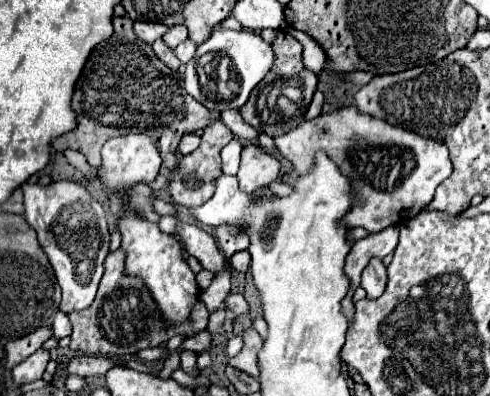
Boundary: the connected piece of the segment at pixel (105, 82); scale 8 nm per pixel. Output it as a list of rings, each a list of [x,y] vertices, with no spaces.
[[[114,17],[112,25],[114,25],[112,37],[106,39],[104,43],[98,43],[92,49],[92,55],[88,57],[84,71],[76,81],[72,95],[72,109],[76,113],[78,125],[76,129],[52,141],[52,147],[56,151],[64,151],[68,147],[76,149],[82,155],[86,155],[92,167],[98,167],[100,149],[108,139],[126,133],[144,133],[156,143],[162,155],[160,173],[156,181],[150,183],[150,187],[158,191],[168,185],[168,179],[178,163],[176,145],[186,131],[198,131],[208,127],[208,123],[222,121],[232,129],[236,139],[254,145],[258,143],[258,131],[240,117],[238,109],[228,109],[220,113],[208,111],[204,105],[192,99],[192,95],[186,93],[180,75],[170,67],[166,67],[160,59],[156,59],[152,47],[136,37],[132,29],[132,21],[128,17]]]

